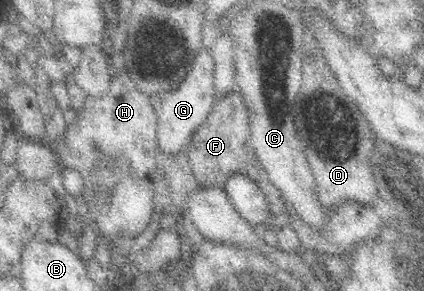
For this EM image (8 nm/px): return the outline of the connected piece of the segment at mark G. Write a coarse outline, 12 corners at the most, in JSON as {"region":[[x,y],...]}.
{"region":[[210,49],[161,103],[161,149],[183,149],[213,103]]}

